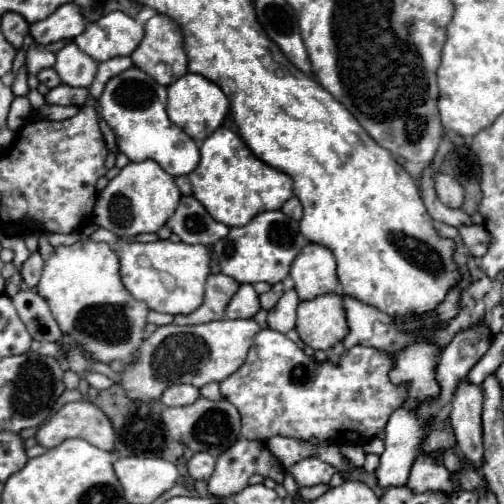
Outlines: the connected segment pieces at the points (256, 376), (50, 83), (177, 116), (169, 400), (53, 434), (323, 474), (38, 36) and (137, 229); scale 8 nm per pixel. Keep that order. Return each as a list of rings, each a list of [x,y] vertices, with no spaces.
[[[266,328],[256,334],[254,346],[250,348],[240,370],[220,382],[220,392],[238,408],[242,416],[242,436],[248,440],[266,442],[268,438],[272,438],[272,434],[280,434],[300,440],[316,438],[320,442],[332,442],[338,436],[340,442],[346,442],[358,436],[358,442],[362,442],[382,432],[390,414],[400,408],[404,404],[404,398],[408,396],[408,386],[396,386],[390,382],[390,370],[394,370],[394,358],[384,350],[370,346],[352,346],[342,354],[338,364],[318,362],[314,356],[308,356],[296,342],[286,338],[286,334]]]
[[[44,68],[38,72],[38,80],[44,82],[48,88],[56,88],[60,84],[60,76],[56,74],[54,68]]]
[[[188,72],[168,86],[168,104],[166,104],[168,118],[198,144],[222,124],[222,120],[228,114],[228,106],[230,106],[228,96],[220,90],[220,86],[216,86],[212,80],[200,74]]]
[[[176,384],[170,386],[168,390],[164,390],[164,394],[160,396],[160,402],[164,406],[186,406],[196,402],[196,398],[200,396],[198,388],[190,386],[190,384]]]
[[[86,400],[64,404],[36,432],[36,440],[44,448],[54,448],[66,438],[82,438],[96,448],[114,450],[114,428],[108,416]]]
[[[304,458],[296,462],[288,472],[294,476],[298,486],[316,486],[328,484],[336,470],[330,464],[322,462],[320,458]]]
[[[66,2],[46,20],[30,26],[30,34],[38,44],[50,44],[58,40],[72,40],[86,28],[86,18],[74,2]]]
[[[154,160],[130,162],[120,174],[108,182],[98,194],[94,206],[94,222],[118,236],[136,236],[142,232],[158,232],[180,204],[180,190],[174,176],[164,172]]]

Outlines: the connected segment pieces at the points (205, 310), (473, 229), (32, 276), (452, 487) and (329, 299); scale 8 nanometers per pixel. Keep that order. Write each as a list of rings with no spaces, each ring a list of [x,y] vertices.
[[[212,274],[208,276],[206,282],[206,296],[204,302],[198,310],[194,310],[188,316],[176,316],[176,324],[202,324],[202,322],[212,322],[220,320],[224,316],[224,308],[230,302],[230,298],[238,290],[238,282],[234,278],[228,278],[226,274]]]
[[[462,226],[460,228],[460,236],[462,236],[462,242],[466,244],[466,248],[470,250],[472,256],[480,258],[486,254],[488,250],[488,244],[490,244],[490,234],[484,226]]]
[[[32,252],[30,258],[22,264],[20,274],[22,274],[22,280],[26,282],[28,288],[34,288],[38,284],[40,274],[42,274],[42,266],[44,266],[44,260],[42,260],[40,252]]]
[[[416,458],[410,470],[408,488],[414,492],[426,492],[426,490],[444,490],[444,492],[460,492],[462,486],[456,482],[444,464],[436,462],[436,458]]]
[[[324,294],[320,298],[300,302],[296,330],[304,344],[314,350],[328,350],[348,334],[344,306],[340,294]]]

